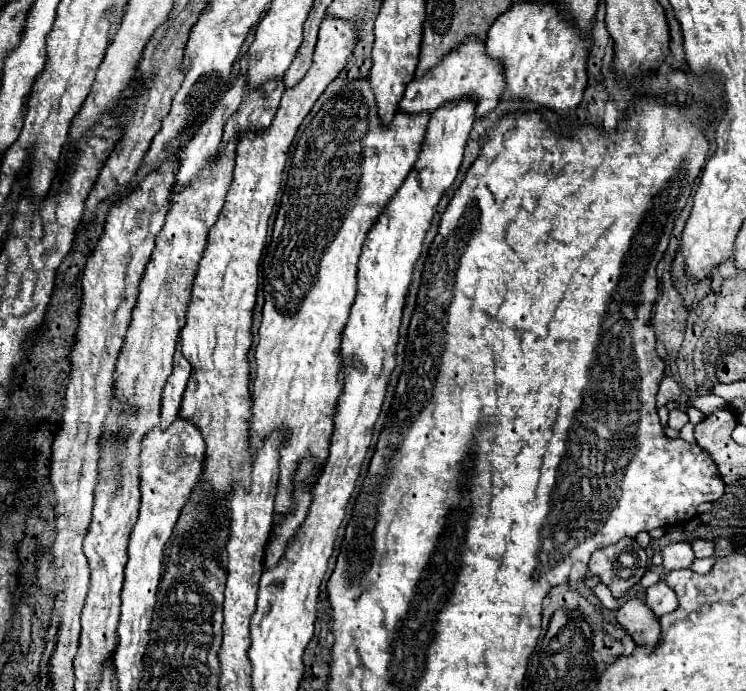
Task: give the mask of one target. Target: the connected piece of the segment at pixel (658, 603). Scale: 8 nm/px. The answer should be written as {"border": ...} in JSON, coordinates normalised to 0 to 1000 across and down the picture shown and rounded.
{"border":[[[885,839],[882,845],[877,845],[866,854],[866,874],[879,891],[903,886],[909,880],[906,860],[901,857],[901,851],[890,839]]]}

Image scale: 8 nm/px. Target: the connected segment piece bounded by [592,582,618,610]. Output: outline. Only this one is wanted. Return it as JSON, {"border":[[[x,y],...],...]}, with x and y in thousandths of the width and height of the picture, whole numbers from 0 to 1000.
{"border":[[[804,842],[794,852],[811,880],[818,883],[828,881],[827,868],[820,863],[816,851],[812,847]]]}

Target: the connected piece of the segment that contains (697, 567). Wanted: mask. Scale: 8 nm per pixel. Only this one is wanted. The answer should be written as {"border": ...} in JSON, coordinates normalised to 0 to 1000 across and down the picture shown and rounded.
{"border":[[[960,805],[938,808],[938,810],[933,810],[933,813],[925,816],[925,825],[928,825],[928,828],[936,828],[936,831],[949,831],[952,822],[957,819],[957,813],[960,813]]]}

